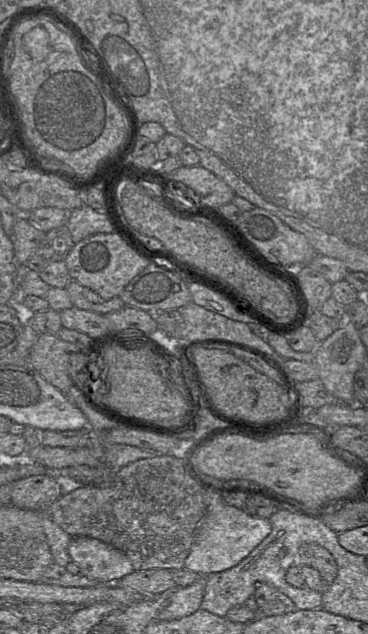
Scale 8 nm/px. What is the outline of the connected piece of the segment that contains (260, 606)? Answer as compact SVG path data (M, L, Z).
M262 582L255 584L254 595L243 605L261 616L283 615L298 610L287 596L273 586Z

